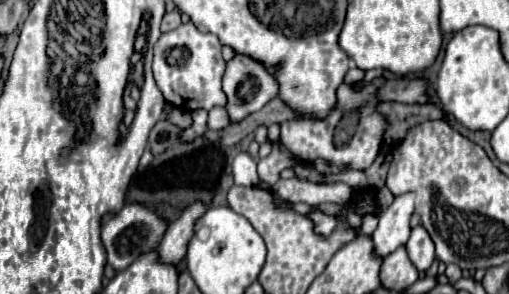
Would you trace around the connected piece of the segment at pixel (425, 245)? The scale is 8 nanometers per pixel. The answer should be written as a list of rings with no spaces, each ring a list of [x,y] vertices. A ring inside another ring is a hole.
[[[418,225],[418,227],[412,229],[412,235],[410,235],[408,243],[406,243],[406,249],[408,249],[408,255],[410,255],[412,263],[414,263],[414,265],[418,267],[418,271],[422,271],[422,273],[424,273],[424,271],[432,265],[432,261],[436,259],[436,257],[434,257],[434,243],[432,243],[428,231],[426,231],[422,225]]]

